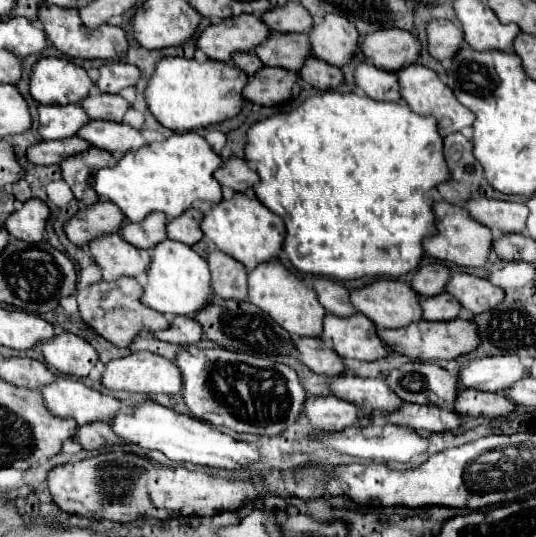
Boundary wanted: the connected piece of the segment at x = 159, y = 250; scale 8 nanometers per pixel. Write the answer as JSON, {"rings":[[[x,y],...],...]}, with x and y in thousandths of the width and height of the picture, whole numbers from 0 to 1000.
{"rings":[[[308,445],[285,460],[278,497],[267,516],[267,553],[263,561],[304,583],[304,587],[353,587],[360,590],[368,575],[375,575],[390,553],[390,497],[379,479],[371,479],[353,456],[341,456],[334,449]]]}

